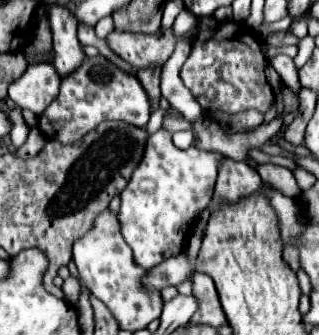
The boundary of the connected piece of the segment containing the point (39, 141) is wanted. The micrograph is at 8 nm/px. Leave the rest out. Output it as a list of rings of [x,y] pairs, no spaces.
[[[31,128],[29,138],[27,138],[27,142],[17,150],[17,156],[23,156],[23,158],[35,156],[35,154],[43,148],[45,142],[47,142],[47,140],[45,140],[45,136],[39,132],[39,128]]]

